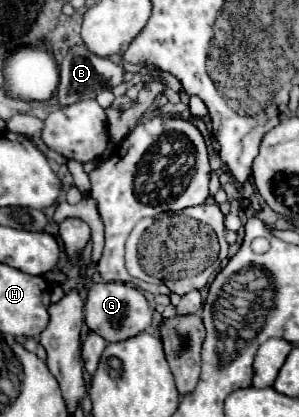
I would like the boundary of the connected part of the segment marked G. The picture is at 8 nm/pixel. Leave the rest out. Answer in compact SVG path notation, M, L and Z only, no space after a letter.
M101 282L93 284L87 292L87 304L85 304L85 324L89 330L97 332L107 342L123 342L129 340L147 328L151 328L151 314L149 304L145 296L123 282Z

